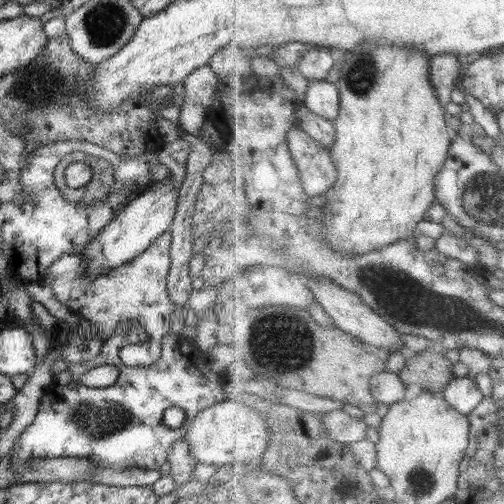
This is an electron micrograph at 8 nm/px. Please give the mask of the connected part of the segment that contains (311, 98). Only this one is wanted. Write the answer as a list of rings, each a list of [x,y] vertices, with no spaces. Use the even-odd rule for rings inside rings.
[[[312,81],[309,86],[306,105],[324,118],[336,121],[341,113],[342,101],[337,83]]]

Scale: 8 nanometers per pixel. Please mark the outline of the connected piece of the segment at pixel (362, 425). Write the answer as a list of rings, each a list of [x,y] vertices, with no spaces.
[[[343,409],[326,414],[325,425],[332,438],[347,445],[367,439],[370,427],[364,418],[351,416]]]

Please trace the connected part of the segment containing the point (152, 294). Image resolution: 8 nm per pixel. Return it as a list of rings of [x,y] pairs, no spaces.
[[[167,231],[143,254],[116,269],[96,275],[92,281],[86,279],[86,267],[82,256],[74,253],[64,255],[46,270],[44,283],[54,289],[54,298],[62,302],[74,316],[98,326],[98,332],[104,332],[108,328],[108,338],[115,335],[117,328],[114,326],[118,326],[120,322],[138,320],[138,324],[145,324],[146,332],[151,338],[157,343],[162,343],[163,338],[171,332],[170,316],[175,310],[175,303],[170,299],[167,289],[171,246],[172,236]]]

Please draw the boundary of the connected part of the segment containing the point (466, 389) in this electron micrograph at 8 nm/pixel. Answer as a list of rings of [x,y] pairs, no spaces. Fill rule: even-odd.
[[[473,374],[469,377],[456,378],[444,391],[445,397],[464,414],[470,414],[476,410],[487,396],[480,390],[480,384],[474,379]]]

